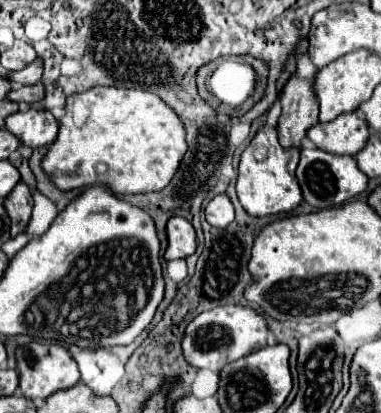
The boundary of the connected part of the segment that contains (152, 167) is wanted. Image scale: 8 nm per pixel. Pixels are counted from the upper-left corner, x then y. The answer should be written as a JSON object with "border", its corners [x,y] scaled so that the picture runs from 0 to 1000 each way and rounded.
{"border":[[[239,211],[192,225],[171,245],[171,278],[155,293],[155,327],[108,385],[108,409],[160,462],[276,448],[302,472],[423,462],[459,424],[486,370],[486,312],[470,283],[412,230],[328,211]]]}

